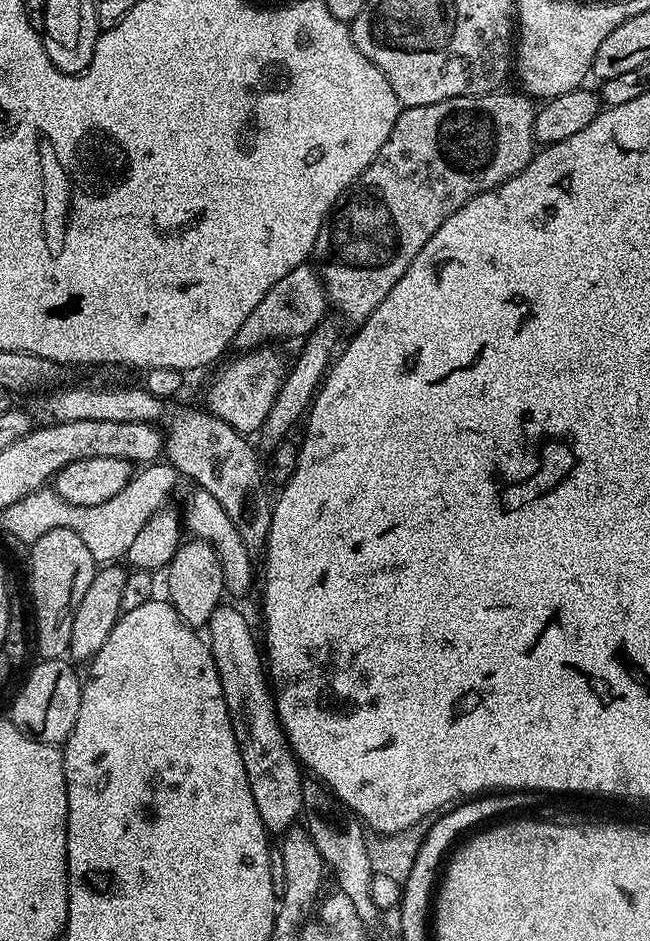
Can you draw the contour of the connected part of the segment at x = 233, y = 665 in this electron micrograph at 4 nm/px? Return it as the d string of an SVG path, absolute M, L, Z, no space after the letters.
M227 604L216 607L208 619L206 639L218 670L231 729L242 754L259 817L271 835L283 835L303 811L301 782L304 778L301 765L287 744L287 736L277 717L275 693L267 675L261 647L259 650L247 618Z

